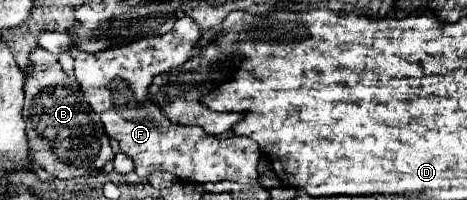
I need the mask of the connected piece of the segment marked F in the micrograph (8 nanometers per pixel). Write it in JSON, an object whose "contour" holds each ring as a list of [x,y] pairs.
{"contour":[[[189,16],[177,18],[171,32],[153,38],[141,38],[127,46],[109,48],[99,54],[75,54],[75,78],[93,112],[99,114],[109,138],[115,138],[121,152],[135,162],[135,172],[147,178],[151,172],[171,172],[183,182],[207,184],[233,180],[239,184],[257,184],[259,146],[245,136],[209,136],[199,126],[175,126],[165,114],[147,100],[147,88],[155,74],[185,64],[195,56],[195,42],[201,28]]]}

